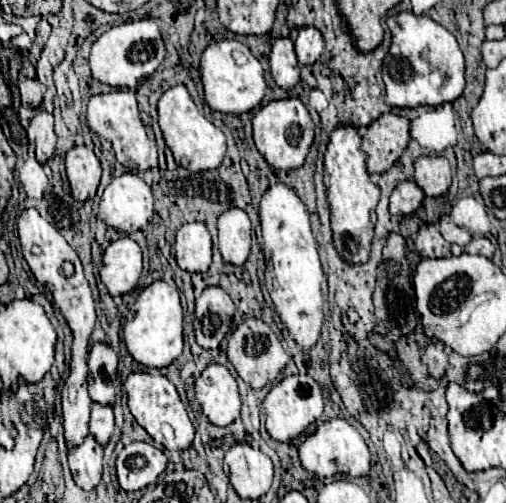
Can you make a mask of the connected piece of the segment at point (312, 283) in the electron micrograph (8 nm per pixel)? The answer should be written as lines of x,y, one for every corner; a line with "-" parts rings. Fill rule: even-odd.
272,184
260,200
260,224
264,236
264,256
274,270
274,282
268,290
274,302
274,310
278,312
294,342
310,348
318,342
324,324
324,272
318,258
318,244
310,228
310,216
302,198
288,184

